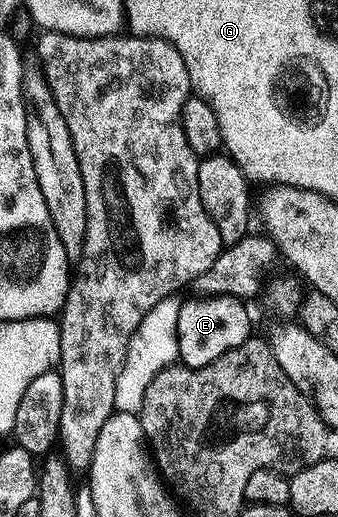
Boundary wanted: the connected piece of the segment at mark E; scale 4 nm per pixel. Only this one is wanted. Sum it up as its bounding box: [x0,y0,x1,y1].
[178,295,251,367]

